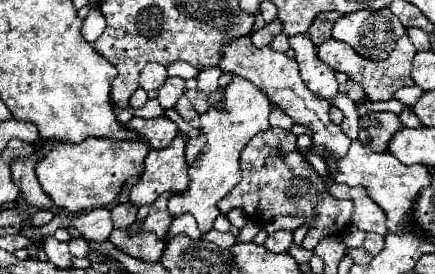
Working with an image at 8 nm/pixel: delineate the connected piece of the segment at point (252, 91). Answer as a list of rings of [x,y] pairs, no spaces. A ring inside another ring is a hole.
[[[234,77],[232,83],[224,89],[224,107],[226,113],[210,107],[204,115],[200,115],[200,123],[202,123],[202,133],[206,135],[208,143],[204,145],[204,149],[200,151],[200,155],[196,157],[194,165],[188,169],[190,175],[190,185],[184,193],[180,195],[172,195],[168,199],[168,211],[170,215],[176,219],[184,213],[194,215],[194,219],[198,221],[198,229],[200,233],[208,233],[214,225],[214,219],[220,215],[218,211],[218,201],[240,183],[240,165],[238,165],[238,157],[240,151],[244,149],[244,145],[258,133],[258,131],[266,131],[268,125],[268,113],[270,113],[270,101],[268,97],[254,87],[250,81],[242,79],[242,77]]]

